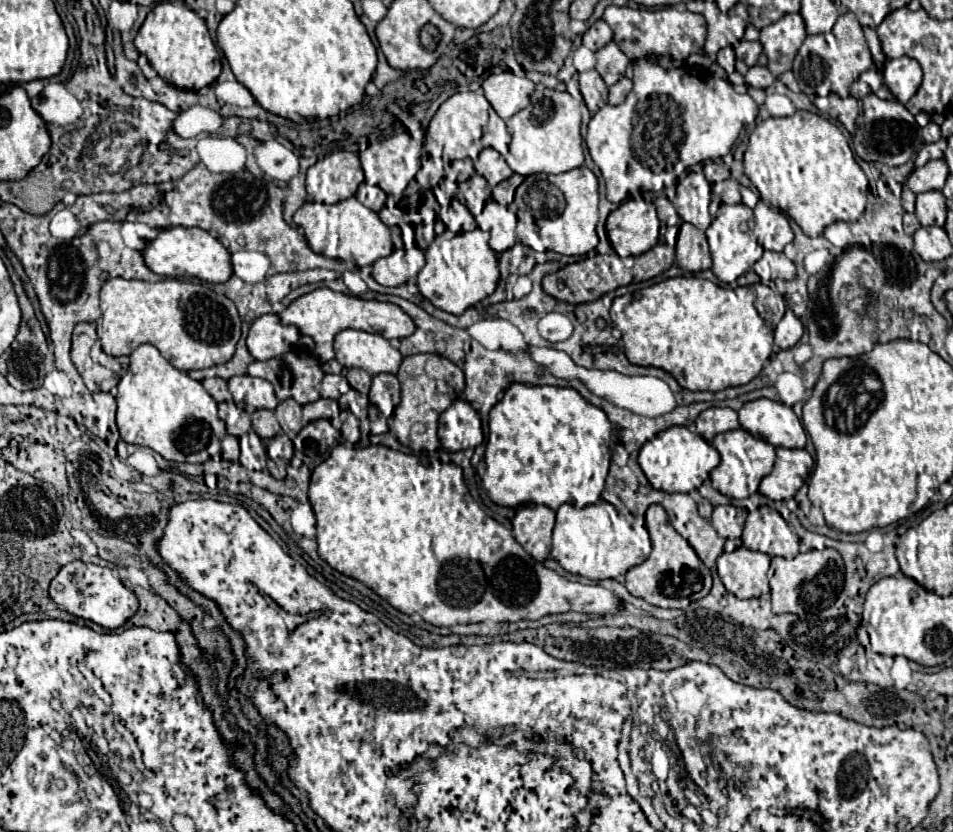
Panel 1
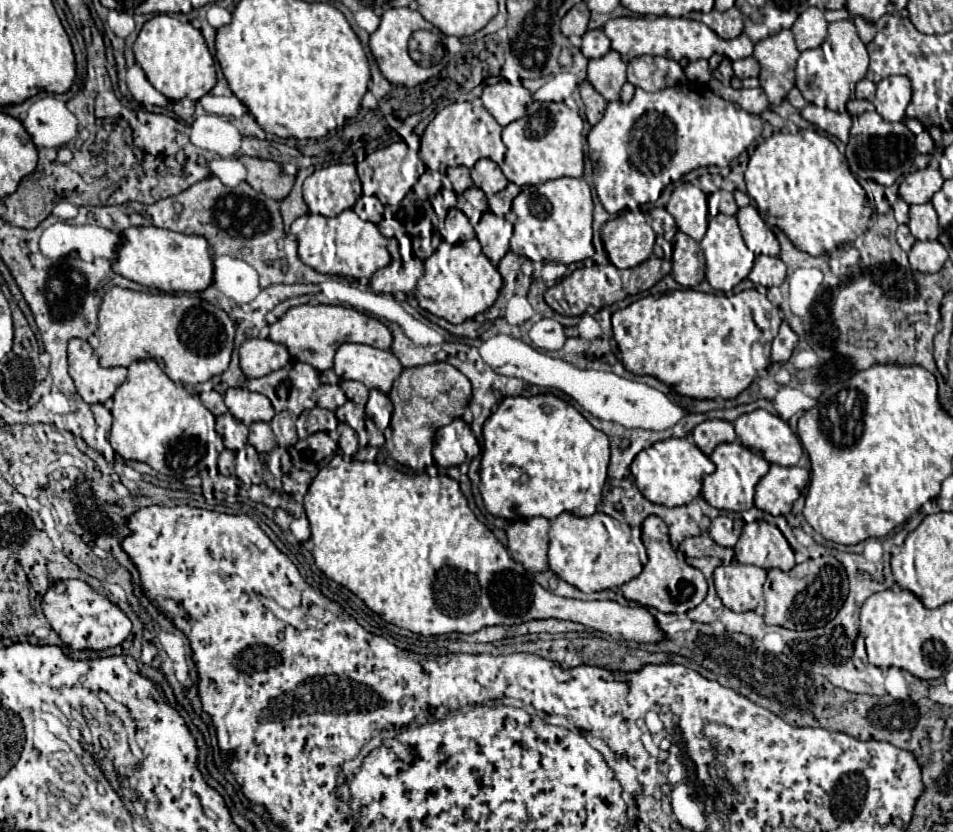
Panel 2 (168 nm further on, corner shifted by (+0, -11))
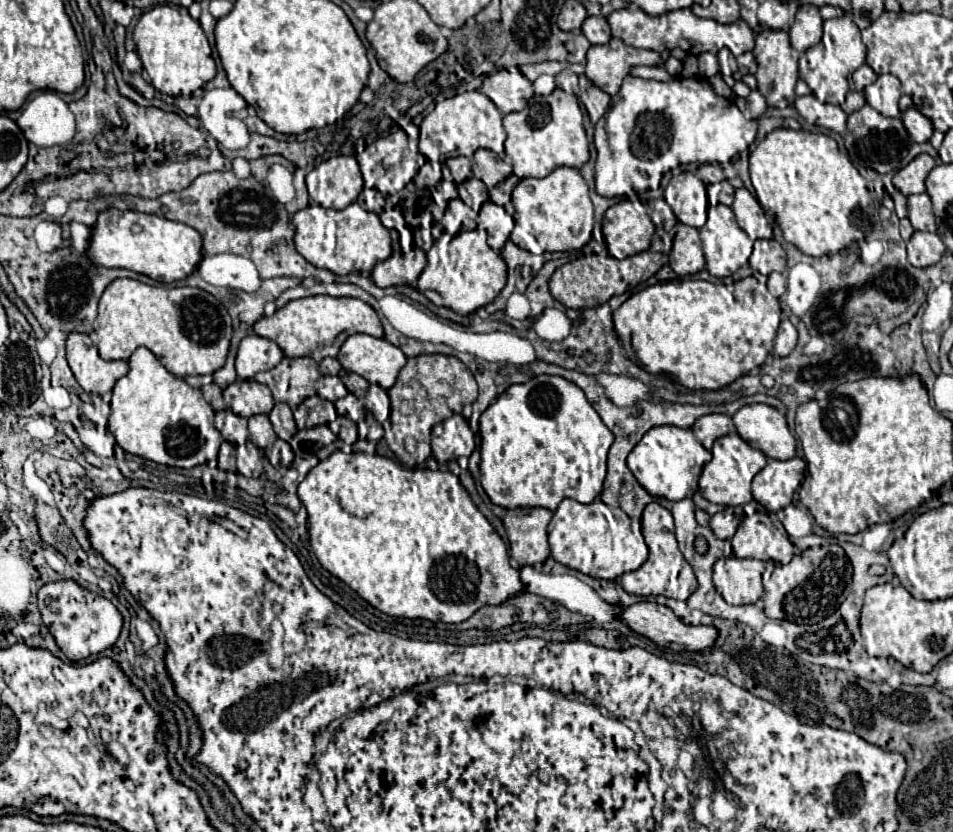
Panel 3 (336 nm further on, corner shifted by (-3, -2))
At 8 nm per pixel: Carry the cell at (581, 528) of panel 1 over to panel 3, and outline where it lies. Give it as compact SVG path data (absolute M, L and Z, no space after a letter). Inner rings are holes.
M565 498L553 512L547 526L551 556L563 566L605 580L617 580L625 572L637 570L647 560L647 544L641 532L641 521L636 518L631 520L625 514L619 514L621 520L617 520L613 514L615 512L611 512L600 498L591 504Z

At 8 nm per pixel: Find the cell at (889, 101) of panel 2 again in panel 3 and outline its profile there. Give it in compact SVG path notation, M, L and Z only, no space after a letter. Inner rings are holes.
M891 74L879 76L875 84L867 86L863 90L863 96L865 96L865 102L869 106L873 106L879 114L891 116L891 118L899 116L897 102L901 96L901 84L895 76L891 76Z

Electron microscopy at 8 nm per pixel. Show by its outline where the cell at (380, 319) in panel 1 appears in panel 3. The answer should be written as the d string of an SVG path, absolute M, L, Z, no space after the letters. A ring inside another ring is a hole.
M309 296L287 302L273 316L263 316L253 324L253 332L261 338L273 340L287 358L309 356L321 362L327 356L337 356L339 346L357 332L383 338L383 326L375 310L359 298L333 298L333 296Z

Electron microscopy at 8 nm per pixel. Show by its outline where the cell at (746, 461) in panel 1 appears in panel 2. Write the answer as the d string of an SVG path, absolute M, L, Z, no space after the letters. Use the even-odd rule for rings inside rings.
M740 441L718 445L714 449L714 453L710 455L710 459L714 461L716 471L704 479L702 497L712 507L726 509L726 511L746 511L746 509L754 507L754 487L768 473L770 463L762 455L744 447Z

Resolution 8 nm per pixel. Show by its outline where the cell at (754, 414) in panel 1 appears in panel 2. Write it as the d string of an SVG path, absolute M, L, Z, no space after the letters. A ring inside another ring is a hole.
M758 409L740 415L734 427L740 443L752 451L760 451L768 463L782 467L798 465L802 445L782 417Z

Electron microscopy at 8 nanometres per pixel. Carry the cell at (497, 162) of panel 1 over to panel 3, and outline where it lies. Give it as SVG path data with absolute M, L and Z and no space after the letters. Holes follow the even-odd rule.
M477 150L473 158L473 176L485 182L487 188L493 188L497 182L505 180L511 174L511 166L491 150Z

